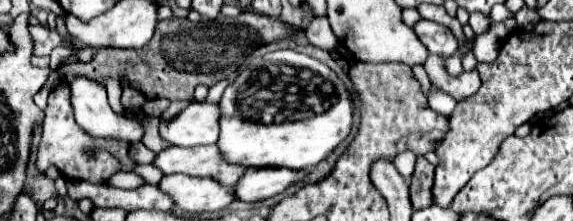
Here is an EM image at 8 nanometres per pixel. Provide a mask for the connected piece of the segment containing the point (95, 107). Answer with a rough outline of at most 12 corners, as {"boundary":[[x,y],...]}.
{"boundary":[[74,77],[74,119],[90,135],[142,141],[136,119],[116,115],[102,83]]}

